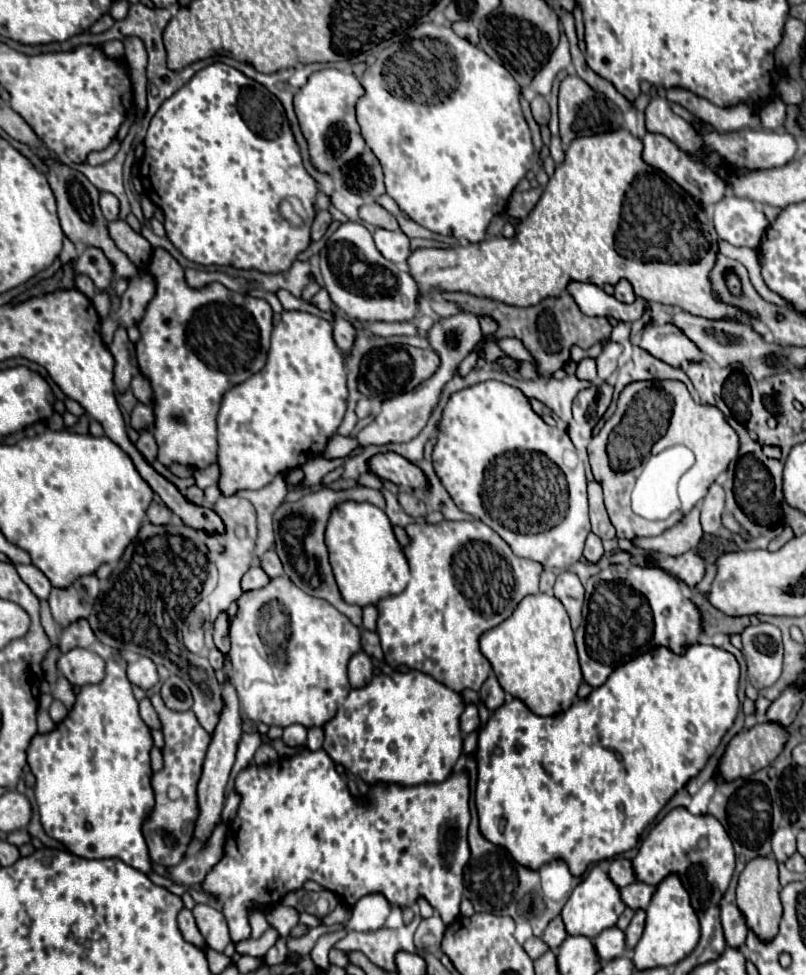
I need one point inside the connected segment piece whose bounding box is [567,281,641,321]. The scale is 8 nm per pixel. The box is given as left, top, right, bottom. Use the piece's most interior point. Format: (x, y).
(590, 299)

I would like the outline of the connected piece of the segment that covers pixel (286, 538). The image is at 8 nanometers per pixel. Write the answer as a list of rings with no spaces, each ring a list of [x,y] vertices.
[[[323,487],[317,493],[305,495],[297,503],[279,505],[279,509],[275,511],[275,519],[273,519],[275,521],[275,553],[279,555],[279,559],[283,563],[285,575],[299,589],[303,589],[305,593],[309,593],[313,597],[329,601],[337,611],[347,615],[353,625],[361,627],[361,609],[341,603],[341,595],[337,591],[337,583],[333,579],[331,567],[329,567],[329,553],[325,547],[325,523],[329,521],[329,511],[345,499],[367,501],[367,503],[373,503],[373,505],[385,509],[385,499],[379,489],[359,487],[359,489],[349,489],[349,491],[331,491],[331,489]]]

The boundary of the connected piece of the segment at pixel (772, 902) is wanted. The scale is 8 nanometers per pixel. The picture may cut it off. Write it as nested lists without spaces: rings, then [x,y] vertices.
[[[751,859],[743,873],[739,875],[737,883],[737,901],[741,915],[745,917],[747,929],[753,931],[761,941],[771,941],[779,933],[779,919],[781,919],[781,901],[779,901],[779,871],[775,859]]]

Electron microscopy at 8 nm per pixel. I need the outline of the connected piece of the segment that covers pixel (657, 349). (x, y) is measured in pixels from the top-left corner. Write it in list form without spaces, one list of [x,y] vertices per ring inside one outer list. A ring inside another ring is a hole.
[[[671,323],[647,329],[639,341],[639,347],[671,367],[679,367],[683,359],[701,361],[701,351],[697,351],[697,347],[693,347],[693,343],[689,343],[689,339],[685,339],[685,335],[681,335],[681,331],[677,331]]]

